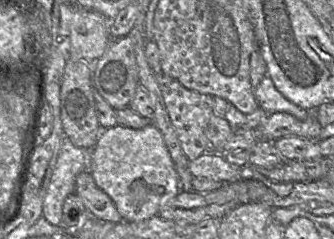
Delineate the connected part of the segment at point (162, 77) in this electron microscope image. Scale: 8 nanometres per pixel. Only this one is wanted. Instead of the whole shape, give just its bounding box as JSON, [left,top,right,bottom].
[156,71,216,161]

